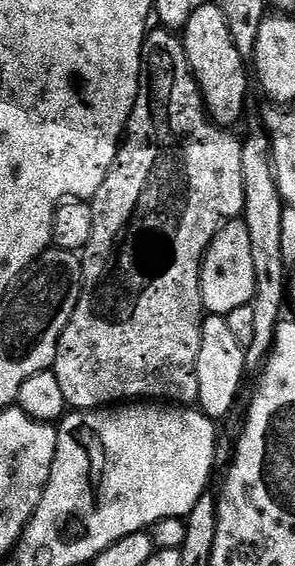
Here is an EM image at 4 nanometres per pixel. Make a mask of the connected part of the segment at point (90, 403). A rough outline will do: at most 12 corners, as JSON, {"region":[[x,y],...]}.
{"region":[[182,36],[89,204],[53,372],[75,411],[198,402],[211,240],[242,146]]}

